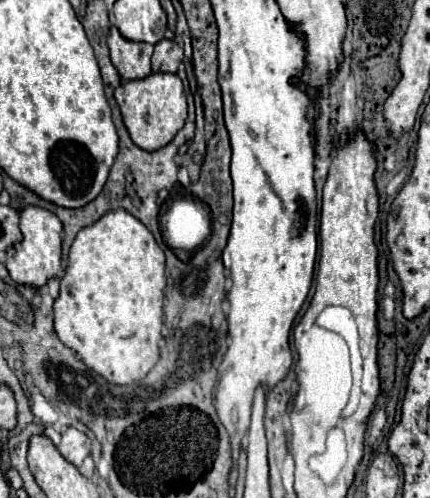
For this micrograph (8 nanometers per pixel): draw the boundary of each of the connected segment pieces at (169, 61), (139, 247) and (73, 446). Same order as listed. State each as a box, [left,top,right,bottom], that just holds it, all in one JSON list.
[[151,40,183,72],[53,210,165,386],[57,428,91,466]]

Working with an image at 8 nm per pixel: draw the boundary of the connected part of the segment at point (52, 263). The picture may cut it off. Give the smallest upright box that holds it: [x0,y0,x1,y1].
[5,206,61,286]

